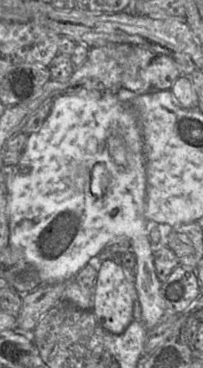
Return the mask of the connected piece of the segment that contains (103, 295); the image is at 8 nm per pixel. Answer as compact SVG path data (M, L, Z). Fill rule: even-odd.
M102 259L97 270L91 312L105 331L122 334L133 320L134 283L126 278L121 262Z

